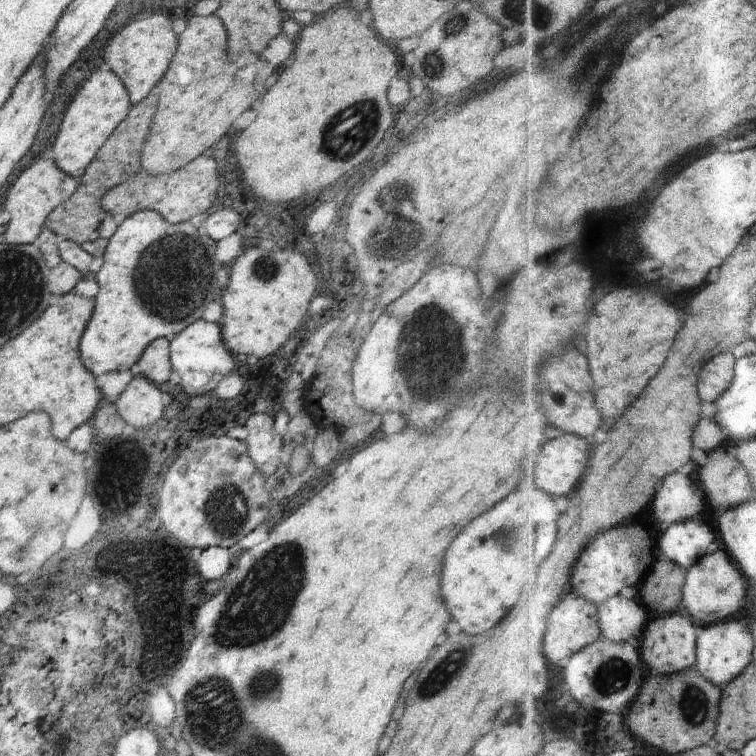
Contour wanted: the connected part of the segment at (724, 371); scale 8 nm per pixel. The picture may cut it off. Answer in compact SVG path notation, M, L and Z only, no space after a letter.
M720 354L711 358L700 373L699 394L706 402L718 402L734 380L736 358L734 354Z

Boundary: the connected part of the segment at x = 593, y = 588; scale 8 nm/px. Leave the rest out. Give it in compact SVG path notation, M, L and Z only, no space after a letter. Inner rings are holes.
M616 526L614 530L608 530L588 546L576 566L574 572L574 588L580 596L588 598L590 602L608 602L616 594L620 594L628 586L640 584L646 574L654 566L654 540L642 526ZM624 534L632 534L632 546L626 542Z

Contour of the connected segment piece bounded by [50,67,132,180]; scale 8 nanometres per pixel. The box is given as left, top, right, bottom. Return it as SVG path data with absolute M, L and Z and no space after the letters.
M101 67L91 73L74 102L68 106L59 129L52 132L54 142L50 149L56 166L79 180L108 137L126 118L131 105L124 83L110 69Z

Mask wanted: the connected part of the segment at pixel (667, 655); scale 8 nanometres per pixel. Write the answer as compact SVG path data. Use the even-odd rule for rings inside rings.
M666 616L648 626L648 638L644 644L654 646L652 652L656 656L658 668L664 674L684 672L696 666L696 648L698 634L692 622L684 616Z

